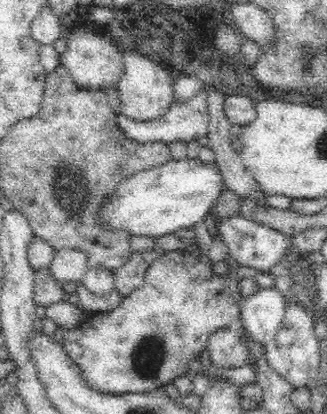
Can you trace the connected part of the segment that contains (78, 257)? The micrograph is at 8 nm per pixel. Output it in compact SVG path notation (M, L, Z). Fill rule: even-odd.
M59 249L49 267L59 282L81 281L89 270L87 253L79 249Z

